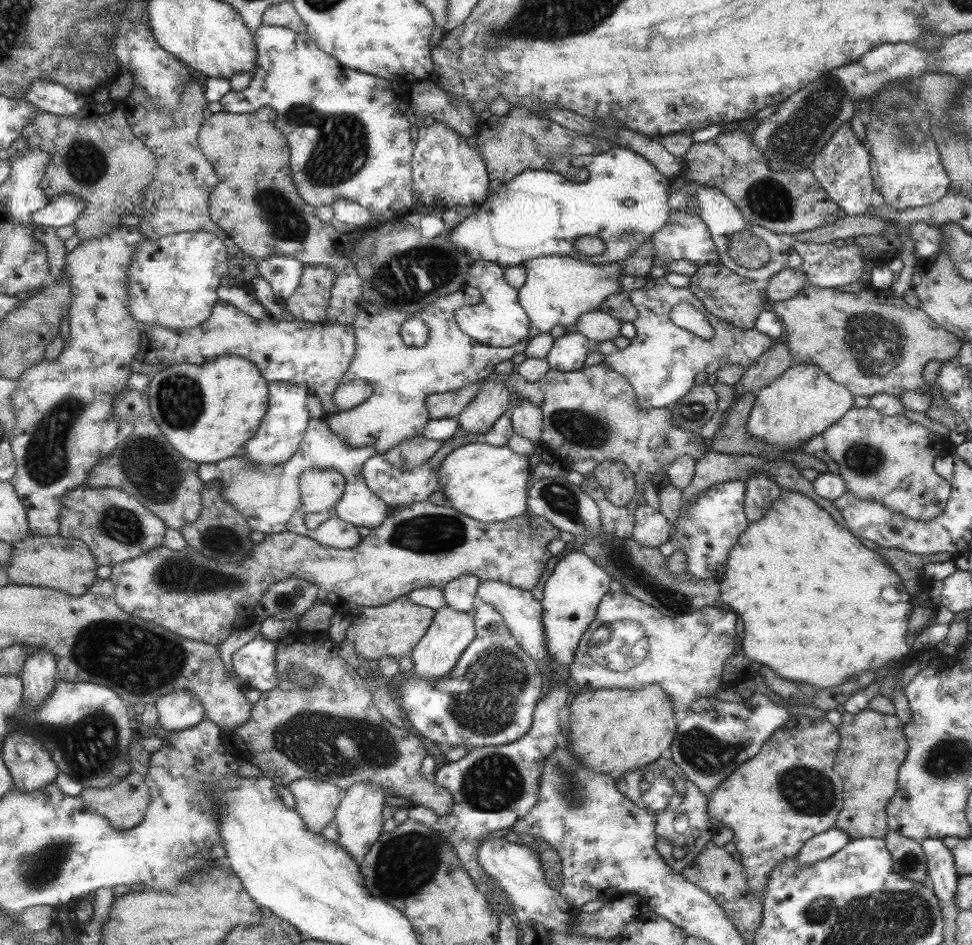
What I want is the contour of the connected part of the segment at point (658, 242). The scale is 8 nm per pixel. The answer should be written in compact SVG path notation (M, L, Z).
M690 197L690 203L682 209L672 211L672 218L668 223L652 235L650 242L654 246L654 258L656 263L665 266L672 261L684 259L696 263L698 266L708 265L712 262L720 263L719 249L712 240L711 231L700 217L698 199Z

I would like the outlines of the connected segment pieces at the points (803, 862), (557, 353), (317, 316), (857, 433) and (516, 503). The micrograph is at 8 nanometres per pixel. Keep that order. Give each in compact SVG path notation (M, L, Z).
M833 827L808 840L795 858L799 862L799 866L809 866L836 854L848 842L851 842L849 835L845 834L844 830Z
M570 329L568 333L556 338L553 348L545 359L549 363L549 369L572 372L582 369L586 354L590 352L588 337Z
M307 265L299 288L283 301L283 309L293 314L294 320L312 324L328 322L327 309L334 286L334 269L328 265Z
M869 404L867 407L853 406L838 423L824 431L827 455L838 465L839 475L844 479L850 493L864 500L878 501L892 511L904 513L906 517L928 521L944 512L951 496L951 483L934 472L936 448L942 446L942 438L934 434L934 452L932 452L932 434L926 427L908 419L904 414L886 416Z
M479 440L470 442L450 452L438 470L438 491L446 495L446 504L472 519L499 523L526 512L530 460L512 452L508 445L497 447Z

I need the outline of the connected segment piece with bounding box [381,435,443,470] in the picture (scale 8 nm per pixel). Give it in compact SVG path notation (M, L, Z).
M418 435L396 444L396 447L390 448L388 452L384 452L381 456L391 465L411 470L423 464L423 462L429 461L440 450L442 444L443 441Z

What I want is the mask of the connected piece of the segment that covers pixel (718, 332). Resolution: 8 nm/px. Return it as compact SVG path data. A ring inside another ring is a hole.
M664 276L650 278L642 288L628 291L628 297L638 309L638 319L633 323L637 331L636 338L623 350L617 348L612 340L599 342L597 349L604 354L604 364L622 373L631 384L635 390L635 402L644 410L667 408L678 403L695 386L698 372L712 374L724 366L734 364L748 370L776 343L776 340L758 330L735 328L734 325L719 320L706 310L702 300L698 300L688 287L670 286ZM682 302L691 304L702 313L715 331L712 339L704 340L673 324L669 316L670 310Z

